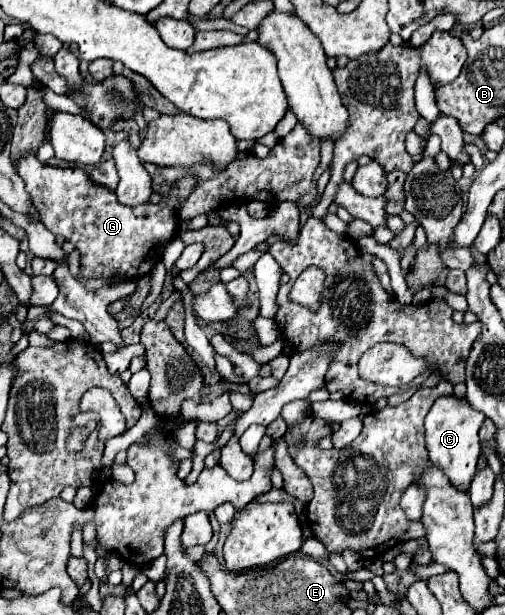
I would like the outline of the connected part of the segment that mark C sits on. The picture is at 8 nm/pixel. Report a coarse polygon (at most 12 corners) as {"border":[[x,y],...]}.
{"border":[[436,400],[426,416],[430,460],[468,492],[486,420],[468,400]]}

